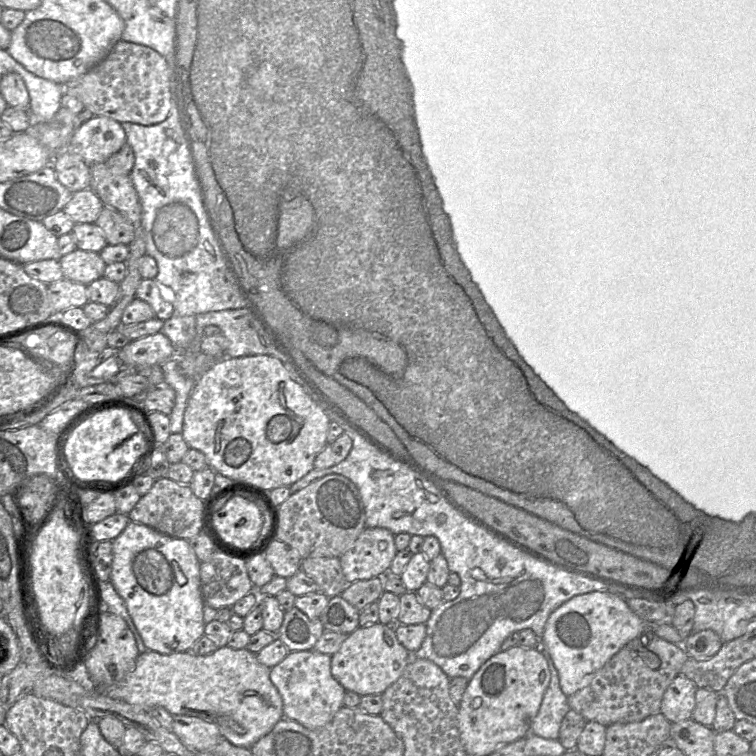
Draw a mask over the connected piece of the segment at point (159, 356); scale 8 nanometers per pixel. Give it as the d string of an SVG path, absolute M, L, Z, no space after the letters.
M161 331L130 341L121 348L121 359L139 370L162 365L177 351L176 346Z

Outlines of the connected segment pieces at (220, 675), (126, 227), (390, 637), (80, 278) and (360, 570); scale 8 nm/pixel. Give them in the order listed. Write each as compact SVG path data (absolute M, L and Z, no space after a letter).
M223 646L208 655L195 655L191 652L160 654L147 651L138 655L134 669L124 680L102 691L113 699L143 709L161 706L172 715L200 717L214 723L220 729L223 739L239 747L251 748L283 718L283 700L270 680L270 669L257 660L255 653L246 648Z
M104 206L96 222L109 245L129 245L135 236L132 223L114 208Z
M377 622L359 626L347 635L339 650L331 655L331 673L346 691L355 692L361 697L382 695L399 679L412 656L397 639L394 625Z
M76 248L59 258L64 278L73 282L88 285L96 279L104 277L106 263L99 253Z
M366 527L352 547L339 558L343 575L348 583L384 577L389 573L390 565L397 552L395 535L391 531L380 527Z

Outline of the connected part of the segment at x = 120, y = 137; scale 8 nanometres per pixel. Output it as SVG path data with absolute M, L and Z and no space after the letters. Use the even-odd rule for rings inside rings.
M93 116L74 133L70 150L88 166L105 163L126 143L122 125L110 118Z

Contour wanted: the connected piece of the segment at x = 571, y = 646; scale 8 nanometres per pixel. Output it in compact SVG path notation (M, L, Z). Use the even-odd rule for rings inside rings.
M594 591L571 598L551 613L540 648L550 655L559 675L561 690L568 697L576 693L624 646L648 629L661 639L683 646L684 640L672 625L647 624L619 595Z

